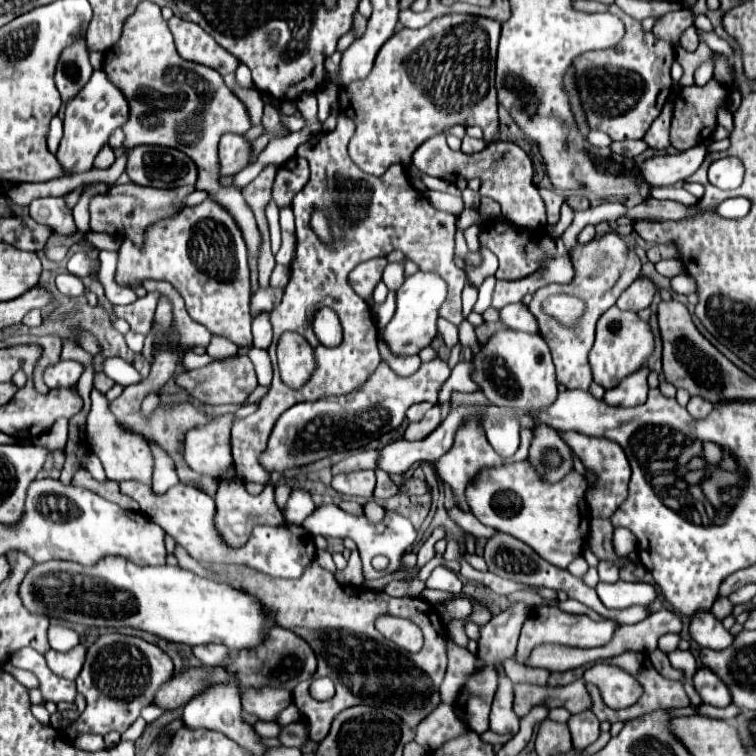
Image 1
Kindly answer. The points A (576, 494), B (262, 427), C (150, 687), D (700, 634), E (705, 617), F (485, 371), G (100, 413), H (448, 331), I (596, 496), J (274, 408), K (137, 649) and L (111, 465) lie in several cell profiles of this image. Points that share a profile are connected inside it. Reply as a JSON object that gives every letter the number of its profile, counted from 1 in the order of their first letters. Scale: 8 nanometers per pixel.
{"A":1,"B":2,"C":3,"D":4,"E":4,"F":5,"G":6,"H":7,"I":8,"J":2,"K":3,"L":6}

